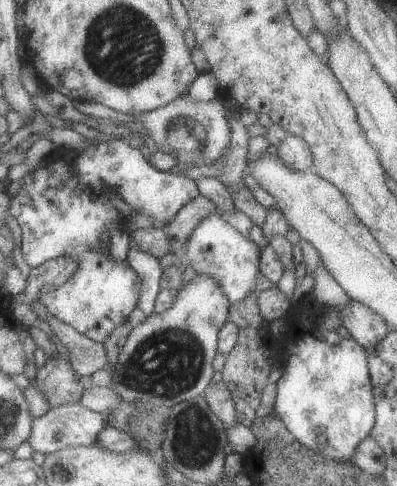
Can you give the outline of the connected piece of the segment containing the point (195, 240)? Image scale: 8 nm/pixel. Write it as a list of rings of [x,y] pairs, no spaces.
[[[217,211],[206,216],[200,226],[196,226],[187,242],[188,248],[181,252],[159,257],[158,262],[163,270],[170,266],[192,266],[197,274],[216,280],[230,302],[240,302],[256,291],[260,275],[260,248],[252,239],[232,227]]]

